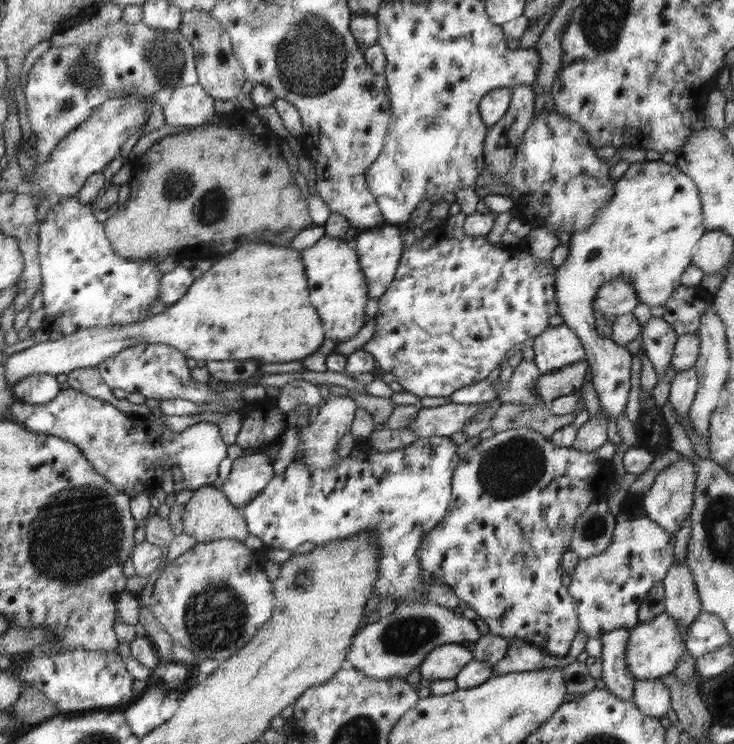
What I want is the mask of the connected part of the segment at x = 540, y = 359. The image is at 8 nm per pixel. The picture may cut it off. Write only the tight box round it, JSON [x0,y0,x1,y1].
[534,324,587,371]

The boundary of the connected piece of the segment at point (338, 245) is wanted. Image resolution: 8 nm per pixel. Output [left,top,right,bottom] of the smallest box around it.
[304,234,370,344]

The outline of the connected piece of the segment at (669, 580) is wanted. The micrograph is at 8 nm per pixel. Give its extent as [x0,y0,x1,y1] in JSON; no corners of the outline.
[662,563,703,636]

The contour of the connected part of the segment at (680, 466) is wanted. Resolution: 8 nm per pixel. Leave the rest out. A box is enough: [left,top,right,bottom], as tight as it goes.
[642,456,698,534]

